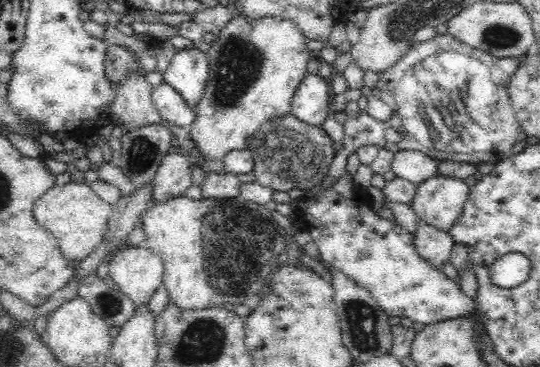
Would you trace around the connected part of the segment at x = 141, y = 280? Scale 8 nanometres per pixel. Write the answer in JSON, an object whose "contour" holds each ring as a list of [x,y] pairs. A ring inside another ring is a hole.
{"contour":[[[133,246],[125,250],[118,250],[106,264],[103,271],[109,275],[118,290],[122,291],[137,306],[147,303],[151,295],[162,285],[164,265],[162,260],[155,256],[146,246]]]}

